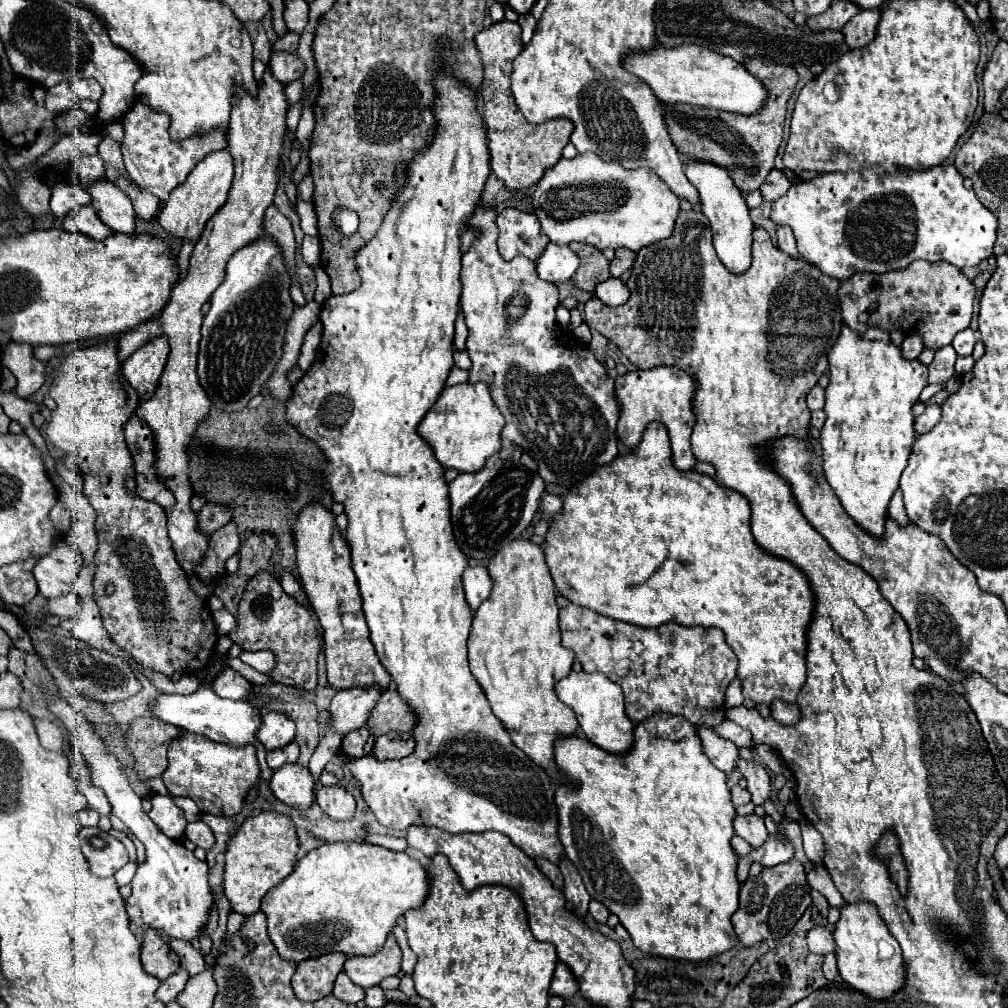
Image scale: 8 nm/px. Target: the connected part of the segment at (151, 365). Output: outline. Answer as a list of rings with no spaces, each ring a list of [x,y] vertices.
[[[158,336],[142,344],[122,362],[124,378],[138,392],[140,400],[148,400],[156,392],[160,374],[168,360],[168,352],[170,348],[166,336]]]

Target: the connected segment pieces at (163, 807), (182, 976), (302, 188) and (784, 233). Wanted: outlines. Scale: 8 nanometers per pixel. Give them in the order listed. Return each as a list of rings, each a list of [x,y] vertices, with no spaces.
[[[168,794],[152,796],[152,810],[148,812],[148,816],[164,834],[168,834],[168,838],[178,840],[184,834],[184,826],[186,826],[184,812],[172,802],[172,798]]]
[[[180,968],[176,974],[168,976],[168,978],[160,984],[160,988],[156,990],[156,998],[158,998],[160,1002],[164,1002],[164,1004],[168,1004],[168,1002],[176,1000],[176,996],[184,990],[184,986],[186,986],[188,978],[190,978],[190,976],[188,976],[188,972]]]
[[[312,176],[304,178],[298,186],[298,198],[302,200],[312,200],[312,194],[314,194],[314,184],[312,184]]]
[[[778,226],[776,236],[778,236],[778,250],[782,250],[784,254],[790,254],[790,258],[800,258],[798,250],[796,250],[794,234],[792,234],[792,230],[788,226]]]

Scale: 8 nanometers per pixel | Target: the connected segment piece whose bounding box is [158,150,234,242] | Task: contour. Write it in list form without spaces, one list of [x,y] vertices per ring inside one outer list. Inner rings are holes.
[[[228,150],[208,154],[188,174],[186,182],[180,184],[176,190],[172,190],[170,200],[166,202],[166,206],[158,218],[160,226],[164,226],[174,236],[190,238],[192,242],[196,242],[200,238],[208,218],[212,218],[212,214],[226,202],[226,196],[228,196],[228,190],[232,184],[232,174],[234,174],[234,166],[232,166],[232,156],[228,154]]]

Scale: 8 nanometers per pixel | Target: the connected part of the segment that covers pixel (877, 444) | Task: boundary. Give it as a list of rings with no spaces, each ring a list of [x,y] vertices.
[[[842,326],[842,334],[830,350],[830,384],[826,388],[826,422],[820,430],[822,470],[838,496],[842,508],[852,520],[872,536],[884,536],[884,524],[888,518],[888,504],[898,490],[898,480],[908,466],[908,456],[916,440],[912,406],[926,386],[928,368],[918,360],[904,360],[898,346],[888,340],[886,330],[872,328],[864,336],[858,336],[848,326]]]

